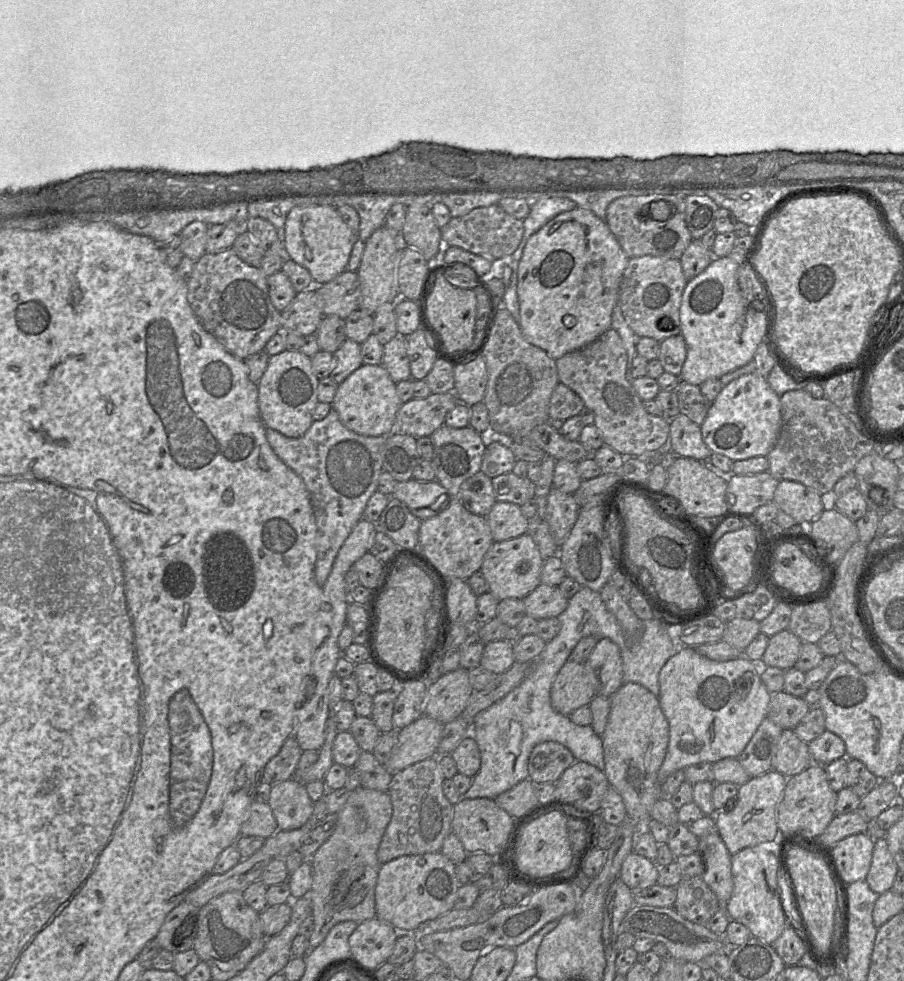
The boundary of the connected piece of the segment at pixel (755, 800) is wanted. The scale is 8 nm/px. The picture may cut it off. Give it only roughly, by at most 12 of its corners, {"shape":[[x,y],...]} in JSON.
{"shape":[[775,770],[738,788],[714,815],[731,855],[782,841],[777,803],[787,778]]}

